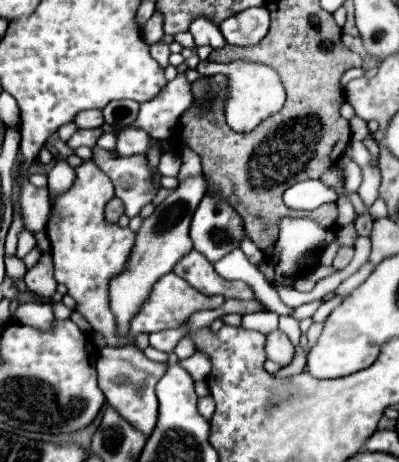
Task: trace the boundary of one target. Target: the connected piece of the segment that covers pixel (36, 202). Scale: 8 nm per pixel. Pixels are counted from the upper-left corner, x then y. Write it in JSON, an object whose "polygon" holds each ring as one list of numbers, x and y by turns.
{"polygon":[[23,178,21,182,21,196,19,196,19,202,21,202,21,210,25,212,23,218,25,218,25,224,27,224,27,230,31,232,39,232,39,230,45,230,45,220,47,220,47,214,49,214,49,190,47,188,37,188,33,186,27,178]]}

